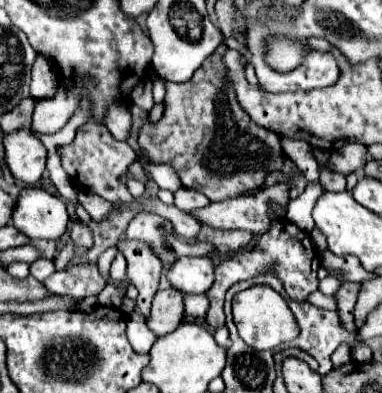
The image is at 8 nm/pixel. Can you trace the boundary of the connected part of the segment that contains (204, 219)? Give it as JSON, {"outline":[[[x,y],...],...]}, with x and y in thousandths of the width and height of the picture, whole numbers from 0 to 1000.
{"outline":[[[723,463],[712,473],[691,473],[675,494],[665,499],[623,499],[623,504],[607,504],[602,514],[555,514],[534,529],[518,529],[518,534],[503,534],[497,545],[508,555],[518,555],[518,565],[539,570],[539,575],[555,575],[565,585],[644,585],[654,590],[660,601],[675,601],[675,595],[691,595],[712,565],[717,565],[717,545],[712,545],[712,529],[707,519],[728,519],[733,529],[749,534],[749,519],[754,519],[754,494],[759,494],[759,473],[754,463]]]}

